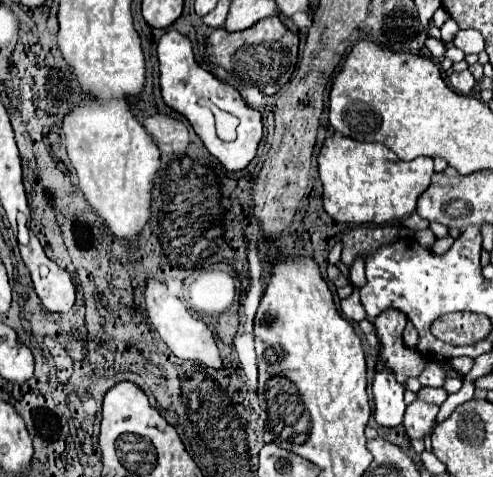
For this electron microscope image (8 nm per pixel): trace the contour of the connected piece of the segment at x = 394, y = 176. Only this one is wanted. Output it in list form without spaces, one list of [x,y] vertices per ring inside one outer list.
[[[340,133],[324,141],[318,155],[318,171],[324,185],[324,211],[336,221],[356,225],[384,225],[408,217],[434,175],[430,157],[402,161],[382,143],[362,143]]]

